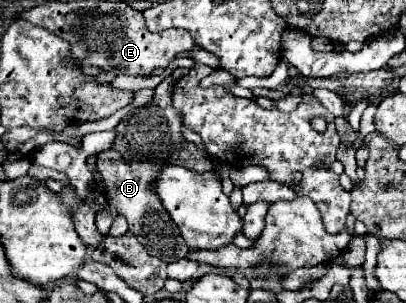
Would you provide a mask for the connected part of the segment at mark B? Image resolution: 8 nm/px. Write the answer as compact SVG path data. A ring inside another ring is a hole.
M167 75L155 87L153 101L139 109L131 109L131 113L127 113L115 127L115 147L97 155L97 169L105 181L109 205L127 219L129 233L133 233L153 257L165 261L177 261L189 253L189 247L185 245L177 225L173 225L169 213L161 205L161 199L155 195L157 173L169 165L167 159L173 151L173 145L181 145L185 139L181 131L181 117L171 105L173 83L173 75Z

